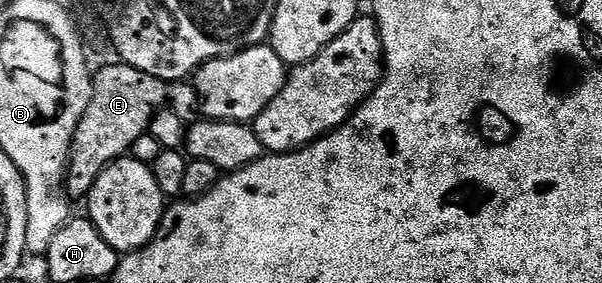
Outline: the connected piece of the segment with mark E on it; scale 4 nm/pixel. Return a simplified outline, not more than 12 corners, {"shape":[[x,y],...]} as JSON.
{"shape":[[141,69],[94,76],[67,161],[65,191],[86,200],[168,106]]}

